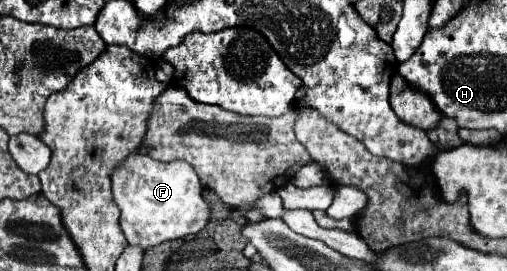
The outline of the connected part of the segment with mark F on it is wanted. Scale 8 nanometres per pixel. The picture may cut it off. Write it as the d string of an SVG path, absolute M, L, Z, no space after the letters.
M139 152L131 154L123 162L119 162L119 166L115 168L113 178L111 178L111 190L113 190L113 200L115 200L117 208L121 210L123 234L125 234L129 246L139 246L141 250L153 248L167 240L197 234L205 228L205 224L209 220L209 206L201 196L203 188L199 184L199 178L195 176L195 170L191 168L191 164L187 164L183 160L159 162L147 154L139 154Z

